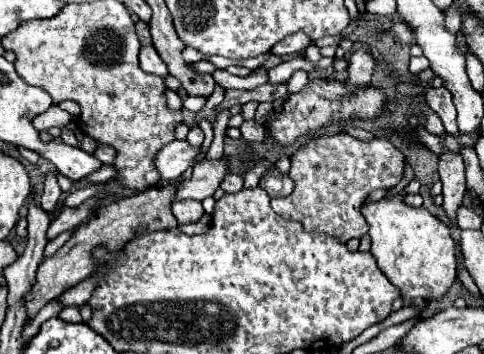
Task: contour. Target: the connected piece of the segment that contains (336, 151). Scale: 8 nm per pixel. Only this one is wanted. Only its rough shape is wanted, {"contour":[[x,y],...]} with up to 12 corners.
{"contour":[[312,138],[272,208],[308,232],[362,238],[372,190],[402,180],[386,138]]}

